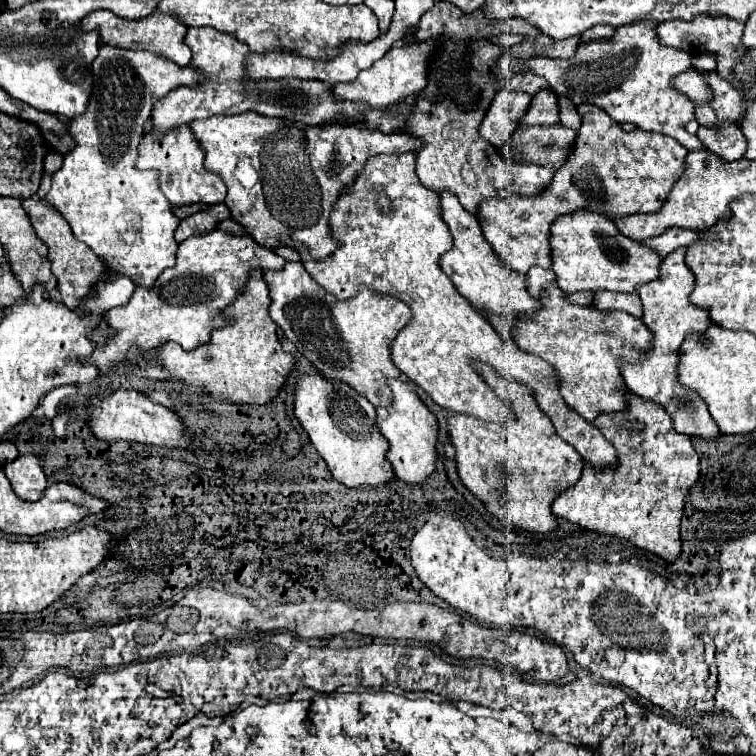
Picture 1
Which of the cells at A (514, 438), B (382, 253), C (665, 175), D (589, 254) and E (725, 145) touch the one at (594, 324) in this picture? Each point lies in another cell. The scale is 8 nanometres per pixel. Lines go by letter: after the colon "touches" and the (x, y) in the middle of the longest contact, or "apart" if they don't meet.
A: apart
B: touches (559, 381)
C: touches (539, 266)
D: touches (557, 283)
E: apart

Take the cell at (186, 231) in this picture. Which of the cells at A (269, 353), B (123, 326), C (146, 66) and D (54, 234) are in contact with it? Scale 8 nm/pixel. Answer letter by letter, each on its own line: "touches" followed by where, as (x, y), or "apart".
A: apart
B: touches (197, 235)
C: touches (174, 232)
D: apart

